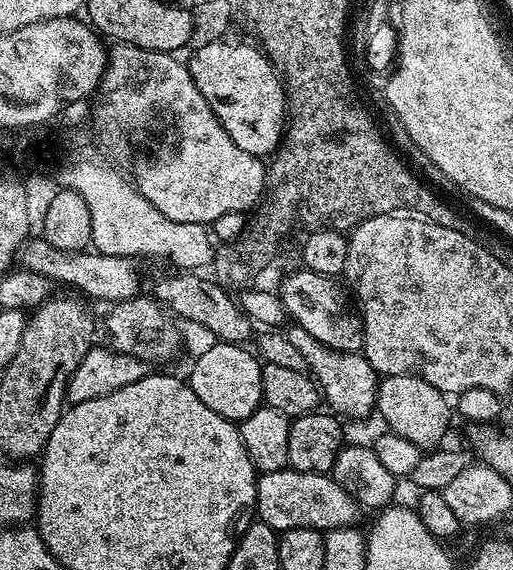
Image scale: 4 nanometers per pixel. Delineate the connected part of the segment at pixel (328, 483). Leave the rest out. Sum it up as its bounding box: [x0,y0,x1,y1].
[256,466,359,534]

